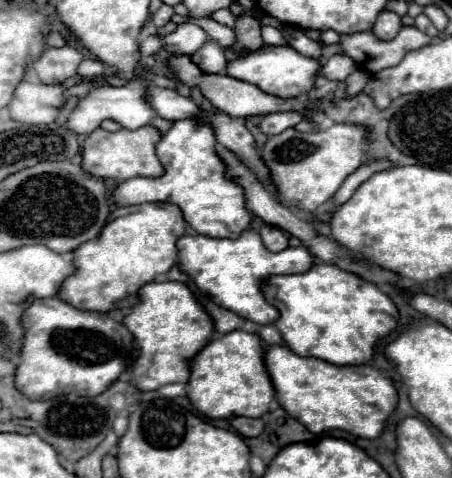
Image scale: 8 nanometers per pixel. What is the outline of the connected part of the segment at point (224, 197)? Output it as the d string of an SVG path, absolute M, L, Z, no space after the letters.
M184 119L174 121L174 127L156 145L156 155L164 165L164 175L160 179L134 177L122 181L110 195L110 203L120 205L140 205L148 201L166 201L182 209L186 223L206 237L228 237L238 239L252 223L254 215L246 207L244 187L238 179L226 175L224 161L216 151L216 135L204 119Z

